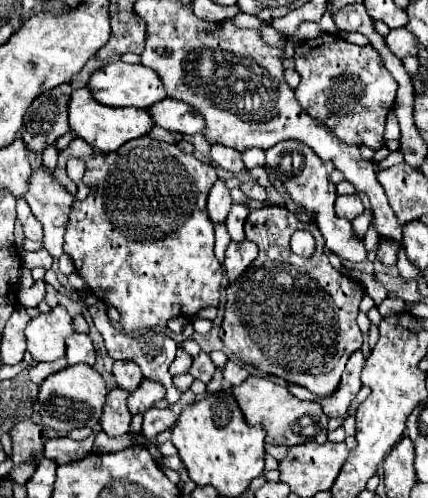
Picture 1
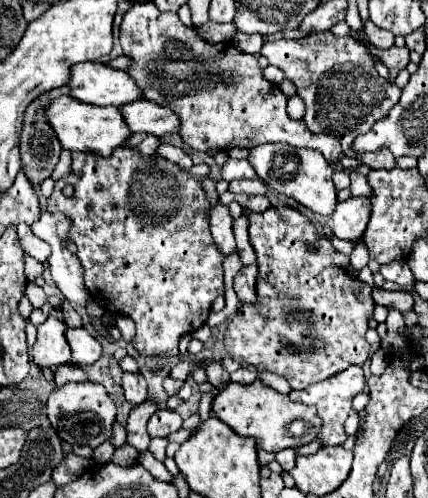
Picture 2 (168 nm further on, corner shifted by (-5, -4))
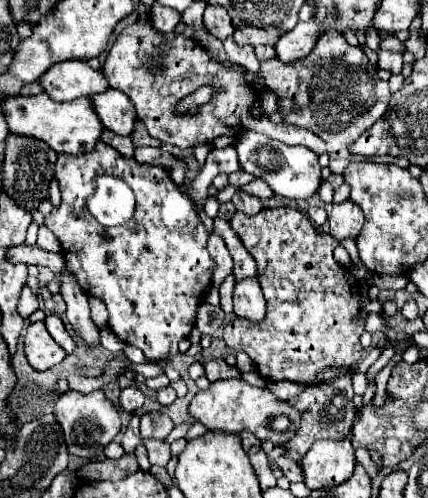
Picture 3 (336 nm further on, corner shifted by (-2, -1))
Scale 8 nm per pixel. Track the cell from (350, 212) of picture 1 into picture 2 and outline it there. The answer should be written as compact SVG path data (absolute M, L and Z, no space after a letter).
M349 198L337 202L335 214L331 216L333 234L341 240L357 240L367 228L367 218L371 216L371 202L367 198Z

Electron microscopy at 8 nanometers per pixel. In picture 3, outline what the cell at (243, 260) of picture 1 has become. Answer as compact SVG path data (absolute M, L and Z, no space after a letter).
M256 277L244 279L234 287L234 313L236 317L248 319L250 323L260 323L266 315L266 301L260 291Z

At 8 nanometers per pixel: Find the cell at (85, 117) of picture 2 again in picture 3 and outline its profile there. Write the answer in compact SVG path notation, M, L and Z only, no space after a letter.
M46 93L32 95L32 97L14 95L14 97L4 97L2 111L10 133L40 139L48 143L56 153L70 153L70 155L88 153L94 149L94 143L100 139L100 133L104 131L88 97L56 103Z

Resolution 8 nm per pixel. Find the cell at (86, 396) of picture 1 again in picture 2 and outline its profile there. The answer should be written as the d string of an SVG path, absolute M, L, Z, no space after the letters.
M69 382L63 388L55 388L47 400L47 418L61 440L71 444L87 444L97 448L111 438L111 426L115 422L115 404L107 390L97 382Z

